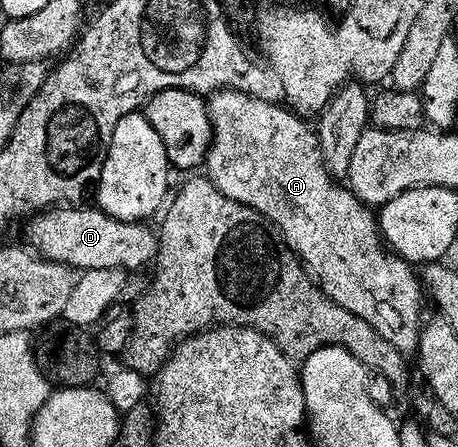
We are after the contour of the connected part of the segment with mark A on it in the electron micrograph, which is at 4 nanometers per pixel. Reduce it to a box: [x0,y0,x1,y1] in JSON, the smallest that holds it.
[207,90,423,355]

